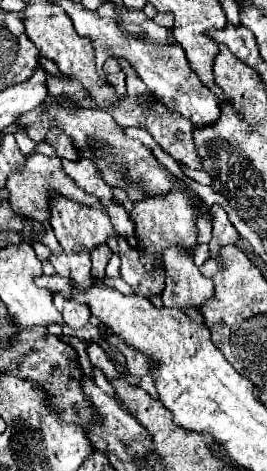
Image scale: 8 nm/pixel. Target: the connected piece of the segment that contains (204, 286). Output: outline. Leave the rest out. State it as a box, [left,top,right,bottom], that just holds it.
[162,249,214,309]

